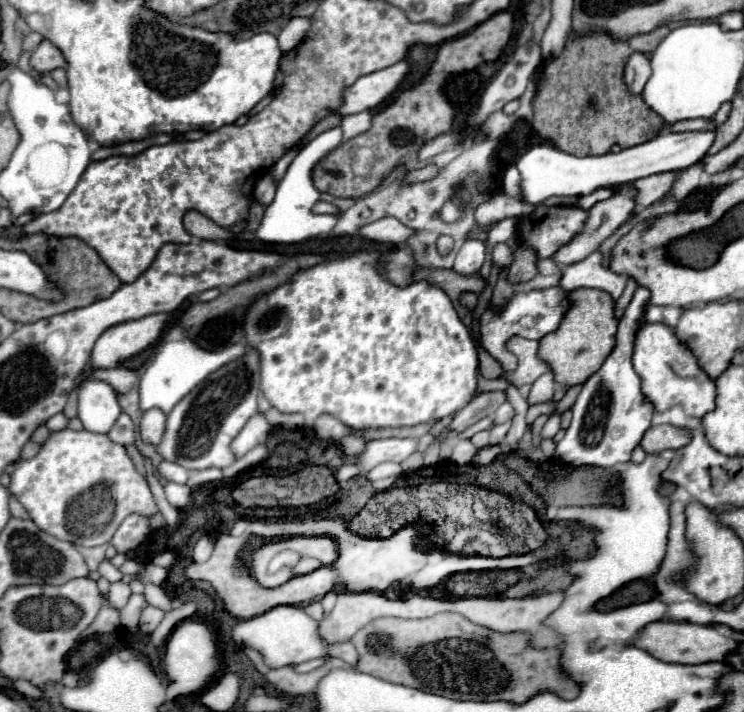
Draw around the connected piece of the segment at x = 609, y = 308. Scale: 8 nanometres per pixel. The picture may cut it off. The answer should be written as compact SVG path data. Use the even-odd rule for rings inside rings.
M574 289L574 293L570 291L570 299L572 307L568 309L560 327L540 339L538 355L552 367L558 383L572 387L586 383L588 377L594 375L602 367L602 361L606 361L606 357L612 353L616 345L618 319L614 315L616 303L612 297L606 297L606 293L598 293L598 289Z

